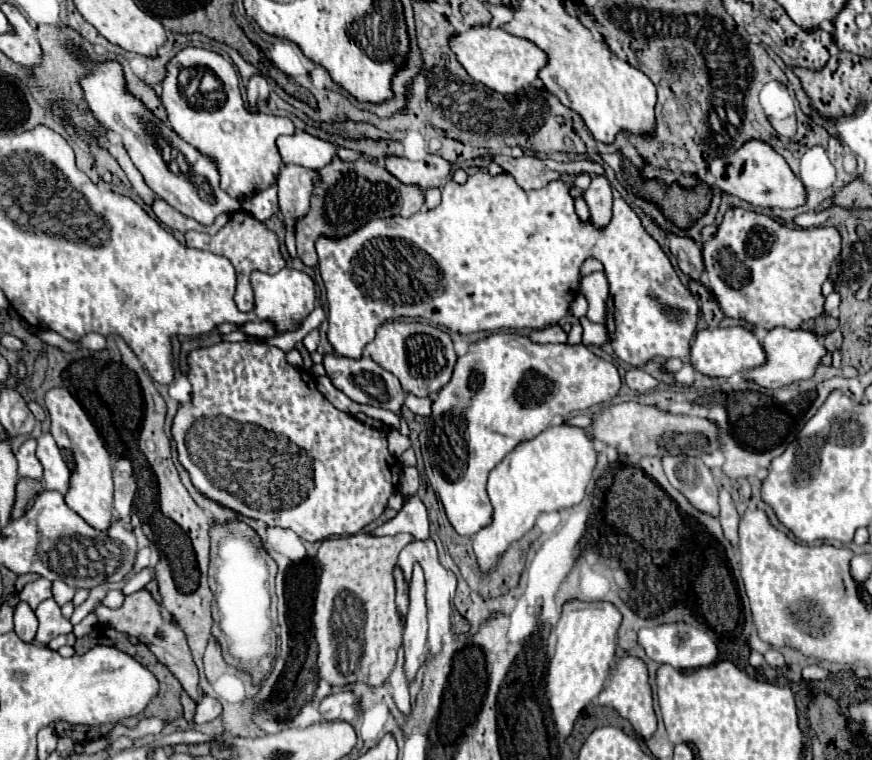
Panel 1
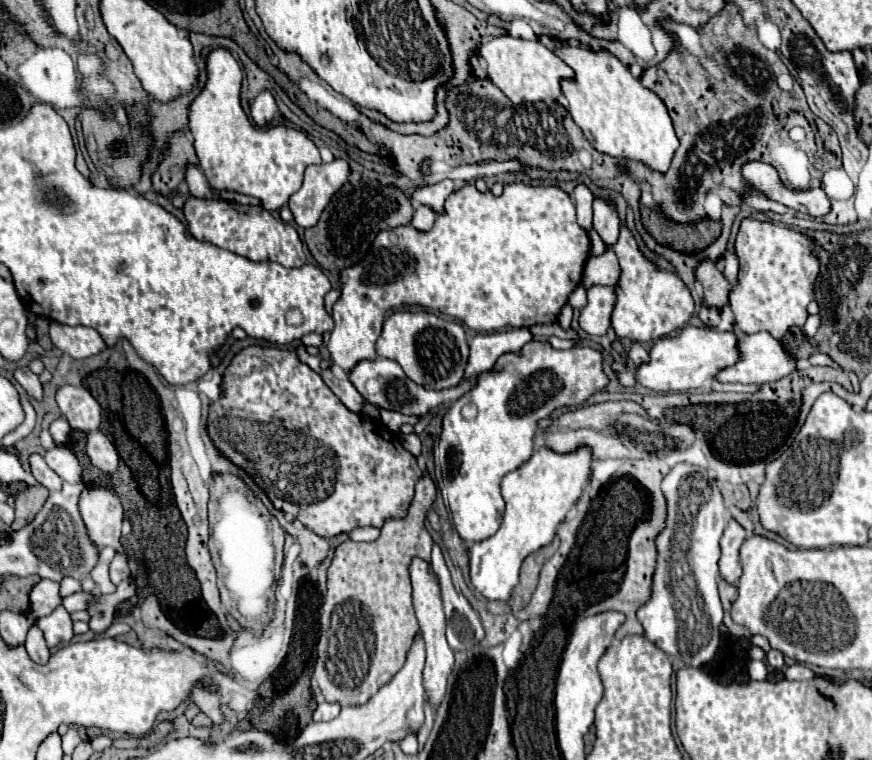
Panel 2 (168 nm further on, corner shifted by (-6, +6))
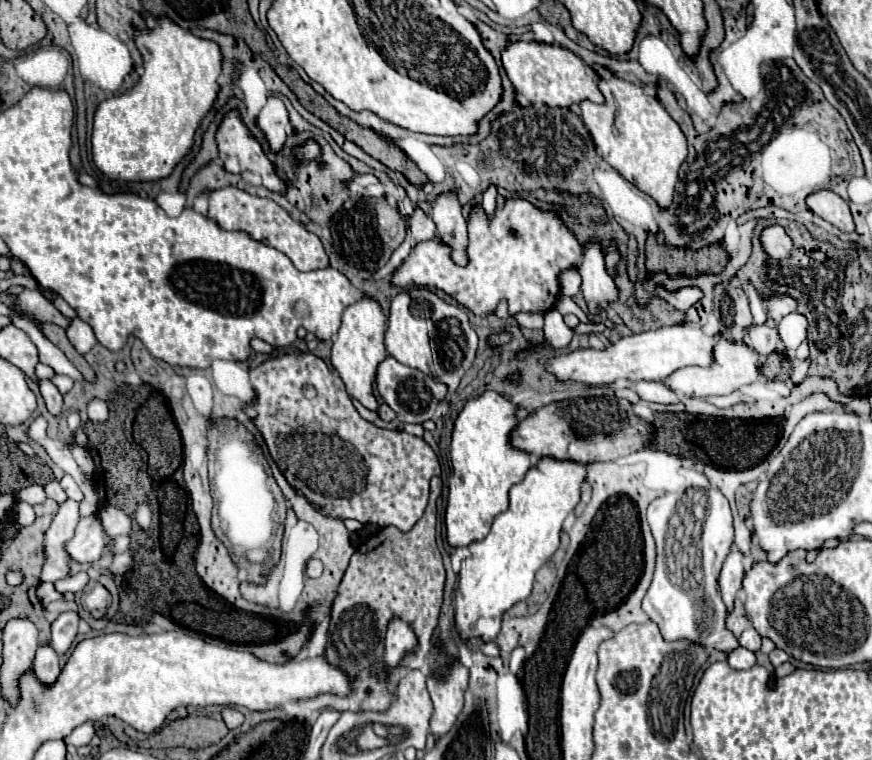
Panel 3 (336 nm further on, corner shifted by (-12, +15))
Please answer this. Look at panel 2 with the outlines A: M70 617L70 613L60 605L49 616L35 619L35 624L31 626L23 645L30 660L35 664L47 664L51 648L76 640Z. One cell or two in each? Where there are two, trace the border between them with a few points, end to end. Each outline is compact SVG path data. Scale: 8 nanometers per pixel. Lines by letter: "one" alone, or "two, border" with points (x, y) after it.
A: two, border (34, 625), (43, 635), (45, 644), (49, 649)

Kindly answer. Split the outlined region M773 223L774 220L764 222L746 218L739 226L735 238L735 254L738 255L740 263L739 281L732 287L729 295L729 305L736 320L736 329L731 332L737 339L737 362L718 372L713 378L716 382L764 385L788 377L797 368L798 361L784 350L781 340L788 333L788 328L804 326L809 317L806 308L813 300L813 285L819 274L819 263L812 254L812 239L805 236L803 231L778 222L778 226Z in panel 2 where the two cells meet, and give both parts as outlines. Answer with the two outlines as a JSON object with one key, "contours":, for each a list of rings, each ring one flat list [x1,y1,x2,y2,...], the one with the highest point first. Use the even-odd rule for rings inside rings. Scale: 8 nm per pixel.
{"contours":[[[742,220,735,238,735,254,740,263,739,281,732,287,729,305,736,328,741,333,765,332,781,341,788,328,804,326,809,317,806,308,813,300,813,285,819,274,819,263,812,254,812,239,805,236,803,231,773,223,774,220]],[[737,328,731,332,736,335,737,339,737,362,733,363,733,366,728,366,728,368,718,372,713,378,716,382,764,385,788,377,797,368,798,361,784,350,781,341,775,340,770,334,758,332,748,335,741,333]]]}

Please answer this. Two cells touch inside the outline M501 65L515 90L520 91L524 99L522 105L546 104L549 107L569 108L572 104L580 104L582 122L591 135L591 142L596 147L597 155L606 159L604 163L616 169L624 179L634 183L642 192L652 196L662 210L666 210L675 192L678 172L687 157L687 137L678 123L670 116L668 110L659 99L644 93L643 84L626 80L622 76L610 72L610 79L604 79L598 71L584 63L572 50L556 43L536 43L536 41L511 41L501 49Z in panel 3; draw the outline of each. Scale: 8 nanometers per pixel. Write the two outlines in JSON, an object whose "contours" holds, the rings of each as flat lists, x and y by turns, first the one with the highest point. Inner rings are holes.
{"contours":[[[511,41,501,49,501,65,515,90,520,91,524,99,522,105,546,104,549,107,569,108,572,104,581,104,583,100,602,104,604,96,598,90,598,71,584,63,572,50,556,43,536,43,536,41]],[[610,72,610,79,598,75,598,90,604,96,602,104,583,100,580,104,582,122,591,135,597,155,616,169,624,179,652,196,666,210,675,192,678,172,687,157,687,137,659,99,644,93,643,84,626,80]]]}

